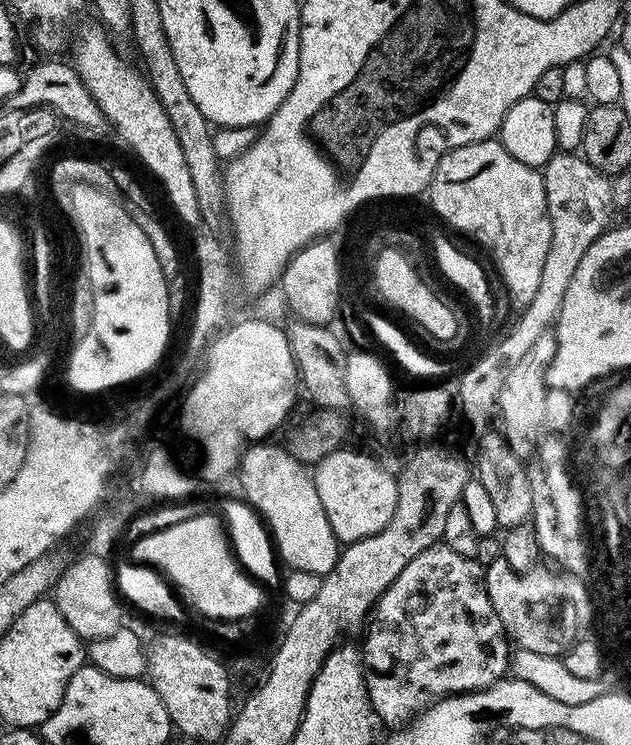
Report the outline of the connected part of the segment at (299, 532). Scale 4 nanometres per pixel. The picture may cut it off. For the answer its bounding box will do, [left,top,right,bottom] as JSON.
[238,442,342,577]

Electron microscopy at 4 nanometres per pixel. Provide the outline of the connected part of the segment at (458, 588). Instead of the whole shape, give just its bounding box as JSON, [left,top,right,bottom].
[362,542,510,722]

